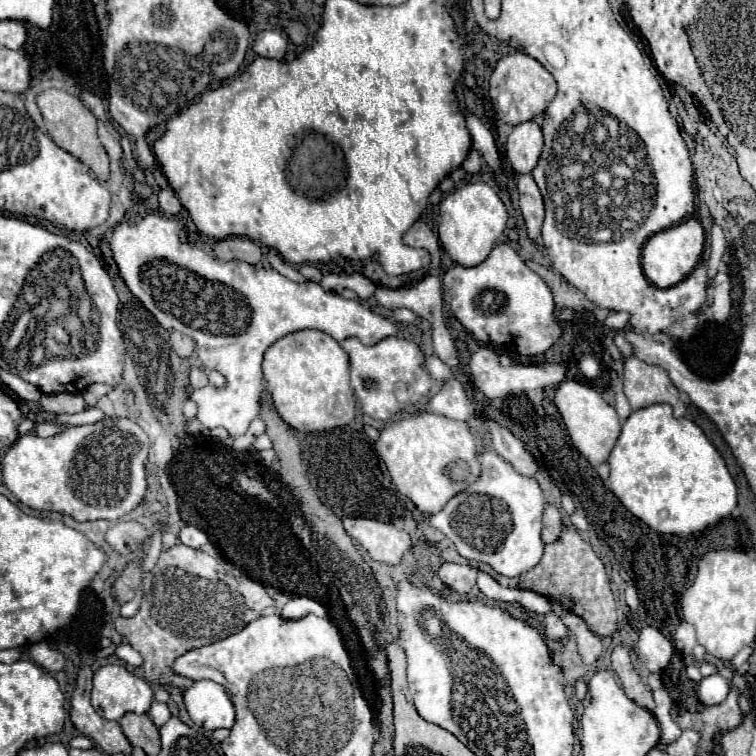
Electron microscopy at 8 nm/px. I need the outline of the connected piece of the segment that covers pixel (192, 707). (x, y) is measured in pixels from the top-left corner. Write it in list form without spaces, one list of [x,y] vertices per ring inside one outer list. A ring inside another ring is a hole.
[[[199,680],[183,688],[183,702],[193,724],[205,730],[231,728],[235,722],[235,706],[221,684]]]

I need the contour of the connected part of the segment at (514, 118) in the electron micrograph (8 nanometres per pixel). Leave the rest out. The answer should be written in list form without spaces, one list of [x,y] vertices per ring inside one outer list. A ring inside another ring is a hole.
[[[513,52],[503,56],[489,78],[489,96],[495,104],[497,118],[511,126],[529,122],[537,114],[545,112],[547,104],[555,98],[555,92],[557,92],[557,84],[553,76],[535,58],[527,56],[525,52]]]

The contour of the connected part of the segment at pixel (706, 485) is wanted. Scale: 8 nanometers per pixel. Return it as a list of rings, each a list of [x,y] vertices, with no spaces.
[[[669,404],[633,412],[609,456],[611,490],[651,530],[685,537],[715,526],[737,506],[737,486],[725,460],[688,417],[675,418]]]

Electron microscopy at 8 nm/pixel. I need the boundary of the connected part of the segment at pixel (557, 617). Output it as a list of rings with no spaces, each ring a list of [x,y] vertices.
[[[551,602],[551,604],[553,604],[555,614],[547,614],[543,618],[543,622],[545,622],[545,638],[553,640],[553,642],[561,642],[567,636],[567,628],[561,622],[561,616],[565,614],[565,610],[555,602]]]

